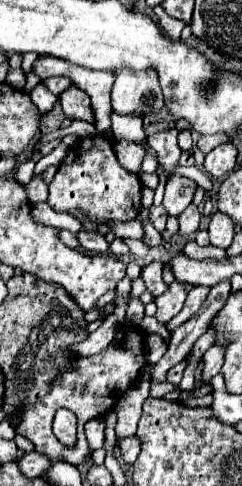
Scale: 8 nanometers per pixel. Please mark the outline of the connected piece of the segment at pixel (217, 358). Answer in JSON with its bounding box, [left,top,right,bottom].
[203,344,225,382]

